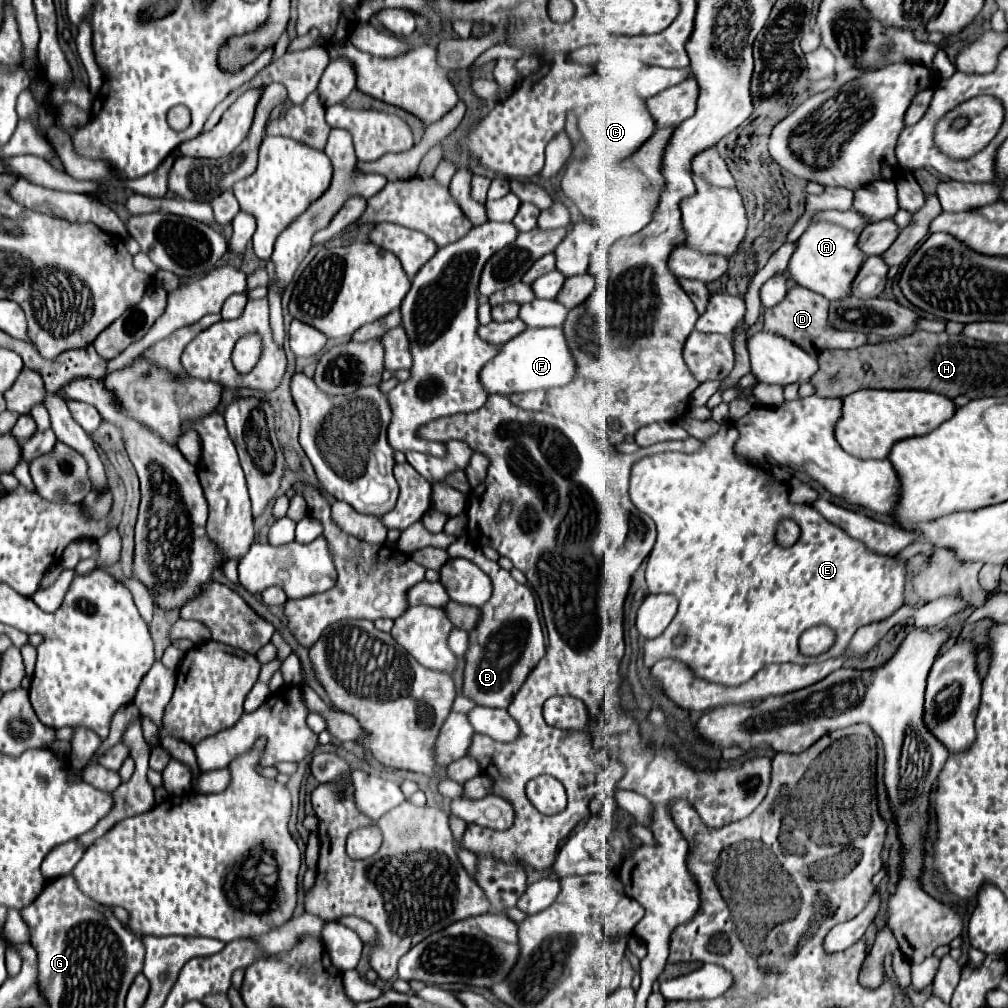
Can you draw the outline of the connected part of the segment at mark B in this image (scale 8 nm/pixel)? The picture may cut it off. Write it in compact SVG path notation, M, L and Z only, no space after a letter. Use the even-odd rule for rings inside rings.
M459 536L449 548L451 558L467 558L475 562L493 584L491 598L481 606L481 618L469 632L469 648L465 652L465 674L463 674L463 696L479 706L507 708L523 686L529 672L545 656L545 638L541 632L535 598L529 586L519 584L513 576L503 570L497 562L483 556L481 546L469 542L467 536Z

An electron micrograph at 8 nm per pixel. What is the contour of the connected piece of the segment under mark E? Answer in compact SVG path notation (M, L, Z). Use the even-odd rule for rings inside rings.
M721 424L721 430L707 438L703 448L695 454L685 454L685 452L661 452L661 454L653 454L653 456L645 456L643 460L639 460L635 466L633 466L633 472L631 472L631 500L633 504L645 512L647 516L651 516L657 524L657 542L649 554L649 560L647 560L647 570L645 570L645 576L647 576L647 586L649 586L649 592L669 592L673 596L677 596L679 600L679 610L673 618L673 622L665 628L665 632L653 640L647 640L645 646L643 646L643 664L645 668L651 668L657 660L663 660L663 658L671 658L671 660L679 660L683 664L689 666L689 670L693 670L693 674L705 682L711 682L711 684L721 684L721 686L727 686L727 688L733 688L733 686L741 686L745 684L747 680L751 680L761 668L769 666L769 664L783 664L783 662L793 662L793 664L811 664L811 658L807 656L801 656L799 654L799 648L797 648L797 640L799 636L807 630L807 622L821 622L821 624L827 624L831 626L835 632L837 632L837 642L835 646L825 652L823 656L815 658L817 662L821 660L829 660L829 658L839 658L839 656L845 656L847 652L847 646L849 646L849 640L851 636L855 634L857 628L861 626L867 626L867 624L873 624L873 622L881 622L885 618L889 618L893 612L898 610L904 603L904 590L906 585L906 563L905 560L899 560L899 558L889 558L889 556L881 556L881 554L875 554L871 550L865 548L863 542L847 536L839 526L831 524L829 520L825 520L813 506L799 506L799 504L791 504L787 500L787 486L783 482L773 482L763 470L751 466L751 464L741 464L735 460L735 454L733 454L733 444L735 440L739 438L739 432L731 426L731 424ZM781 520L793 520L801 526L801 536L799 540L789 546L789 548L783 548L777 544L775 540L775 532L777 532L777 524ZM677 634L685 634L685 644L683 646L673 646L673 638Z

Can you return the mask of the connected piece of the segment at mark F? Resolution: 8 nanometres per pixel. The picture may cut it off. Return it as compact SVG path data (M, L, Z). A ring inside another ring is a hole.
M525 328L519 336L505 342L495 358L479 372L479 382L489 394L515 394L565 386L575 376L575 360L567 348L561 328Z

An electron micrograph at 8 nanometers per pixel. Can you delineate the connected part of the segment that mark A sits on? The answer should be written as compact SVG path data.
M813 220L795 242L795 252L787 268L791 280L803 284L805 288L813 288L813 292L827 296L829 302L847 298L851 294L851 282L859 272L859 264L863 264L865 260L863 252L855 248L855 240L857 232L853 230L845 230L833 222Z

